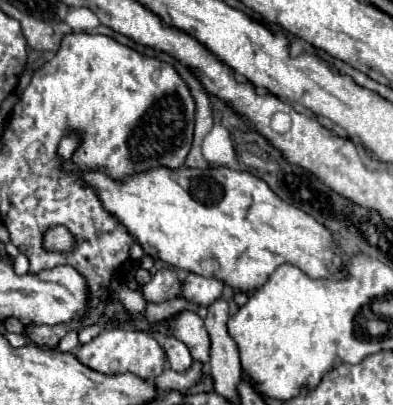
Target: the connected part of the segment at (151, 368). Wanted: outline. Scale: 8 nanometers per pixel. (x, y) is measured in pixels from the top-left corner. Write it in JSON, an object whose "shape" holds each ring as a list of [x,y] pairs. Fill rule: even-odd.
{"shape":[[[110,326],[104,328],[92,342],[78,346],[76,350],[76,358],[96,370],[102,372],[106,376],[110,374],[126,374],[132,372],[142,380],[148,378],[156,378],[162,370],[164,370],[164,350],[162,346],[156,342],[156,338],[150,332],[142,332],[142,330],[124,330],[120,326]]]}

